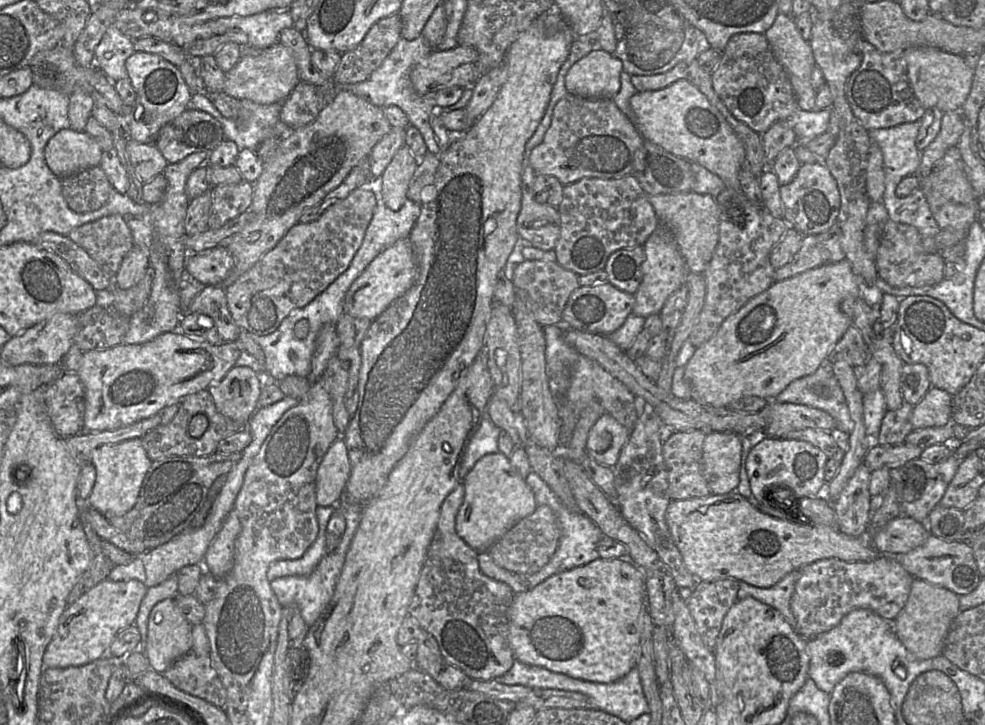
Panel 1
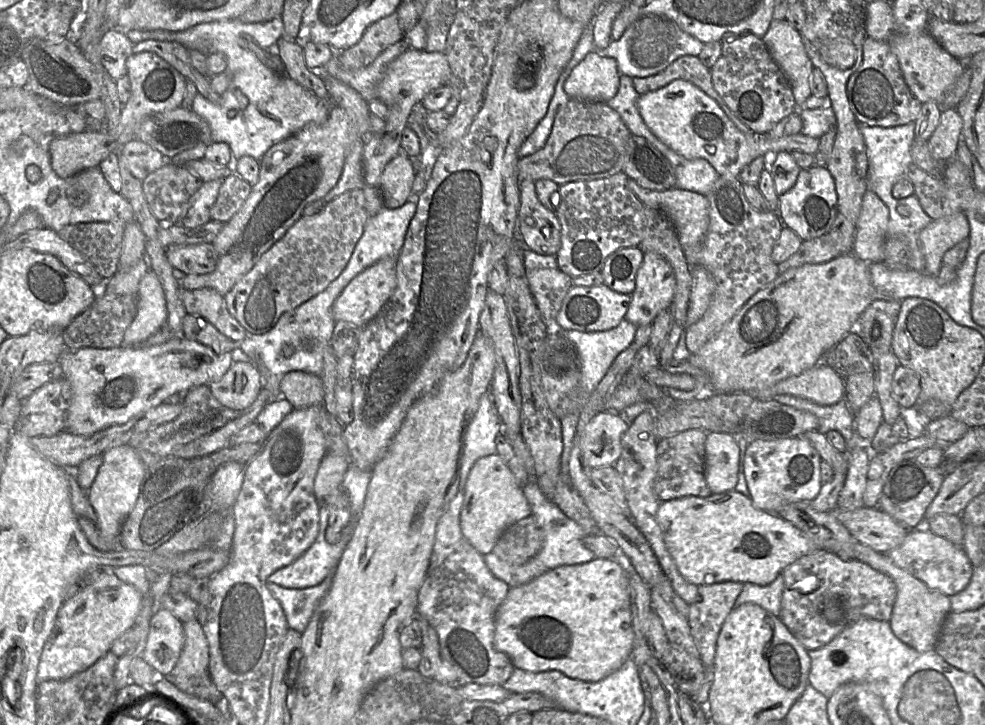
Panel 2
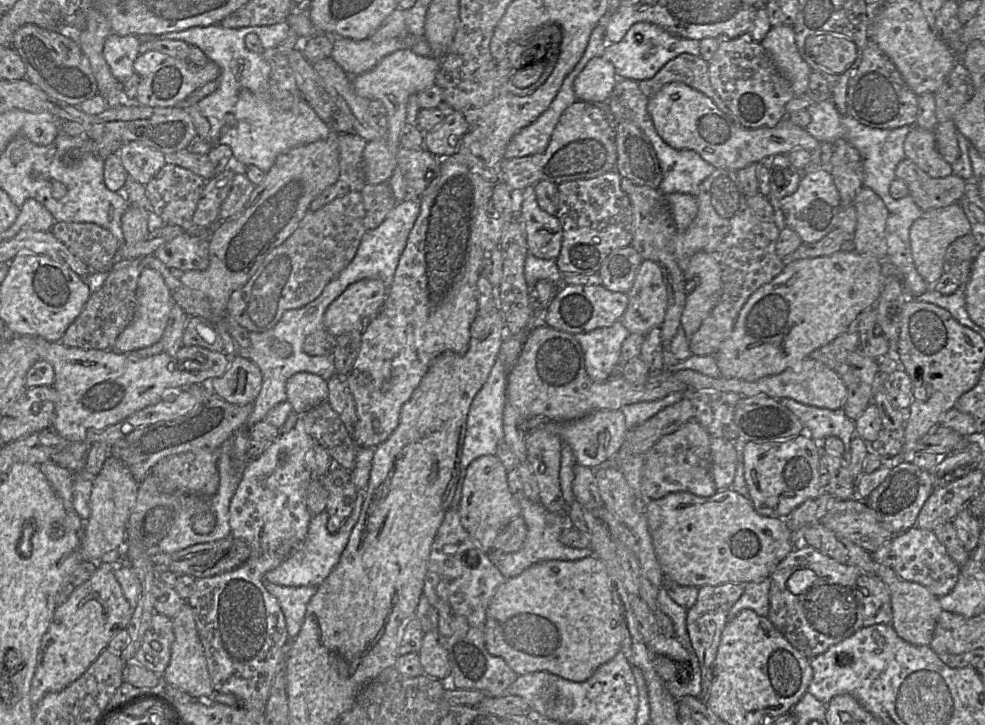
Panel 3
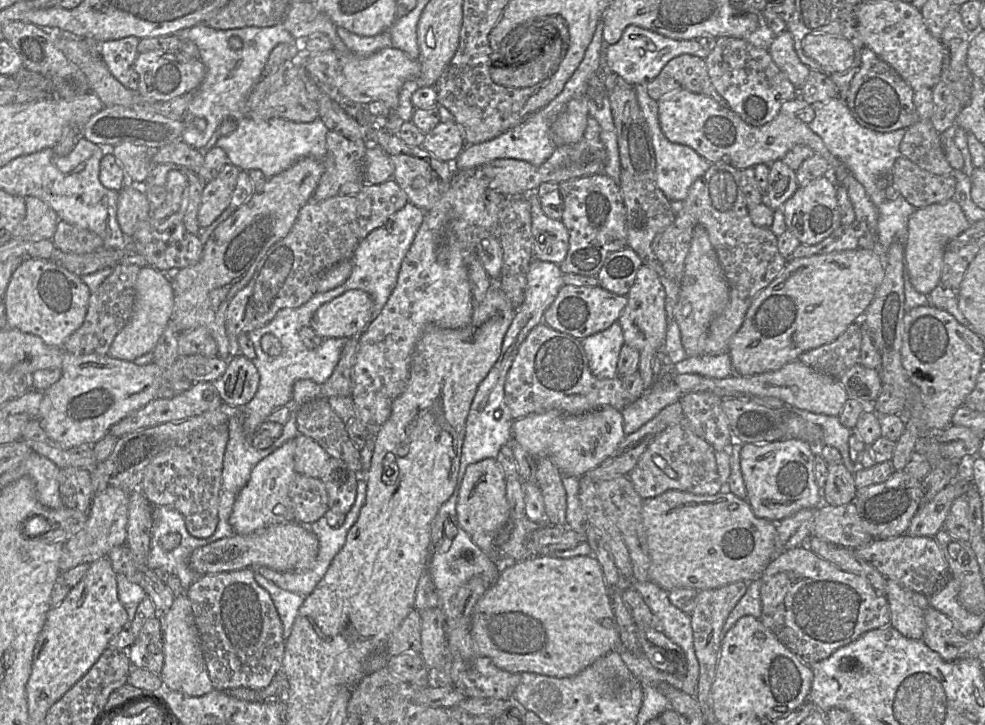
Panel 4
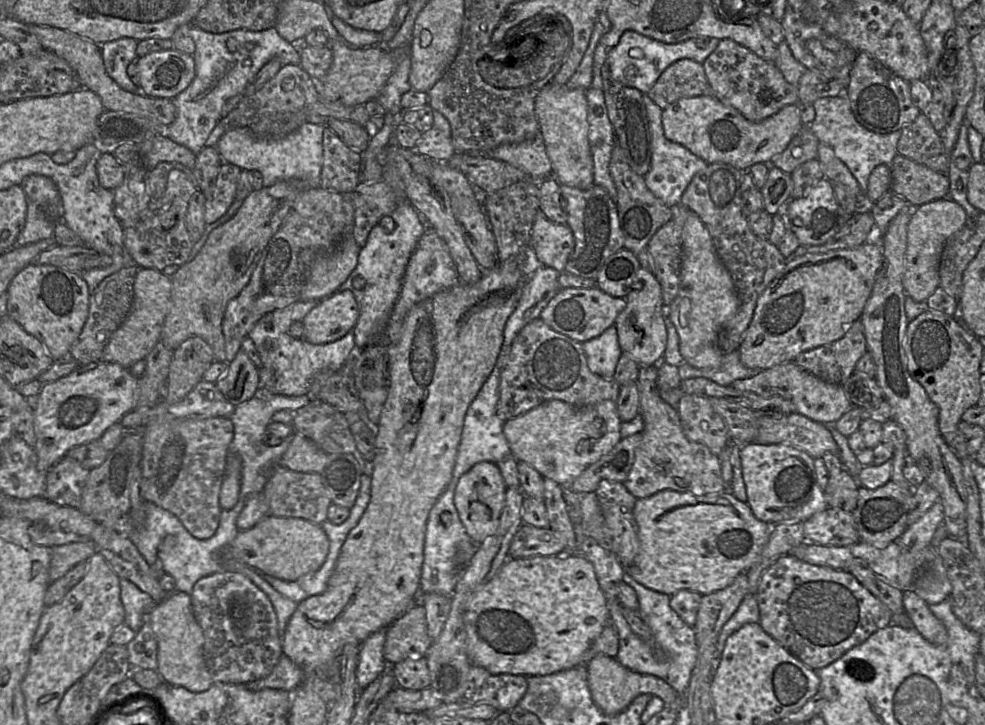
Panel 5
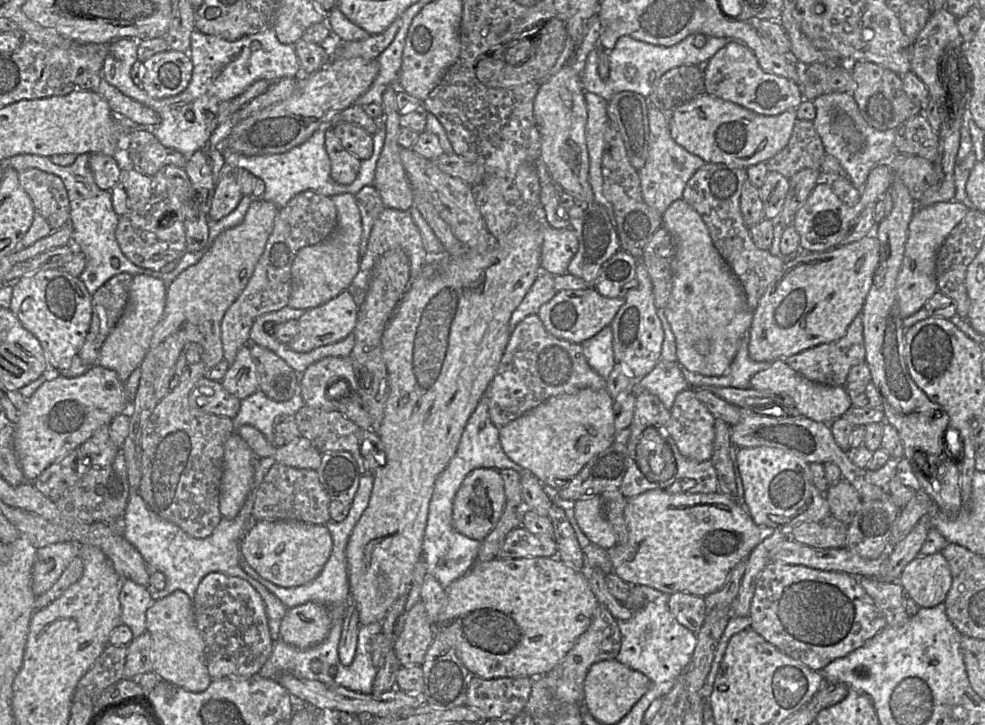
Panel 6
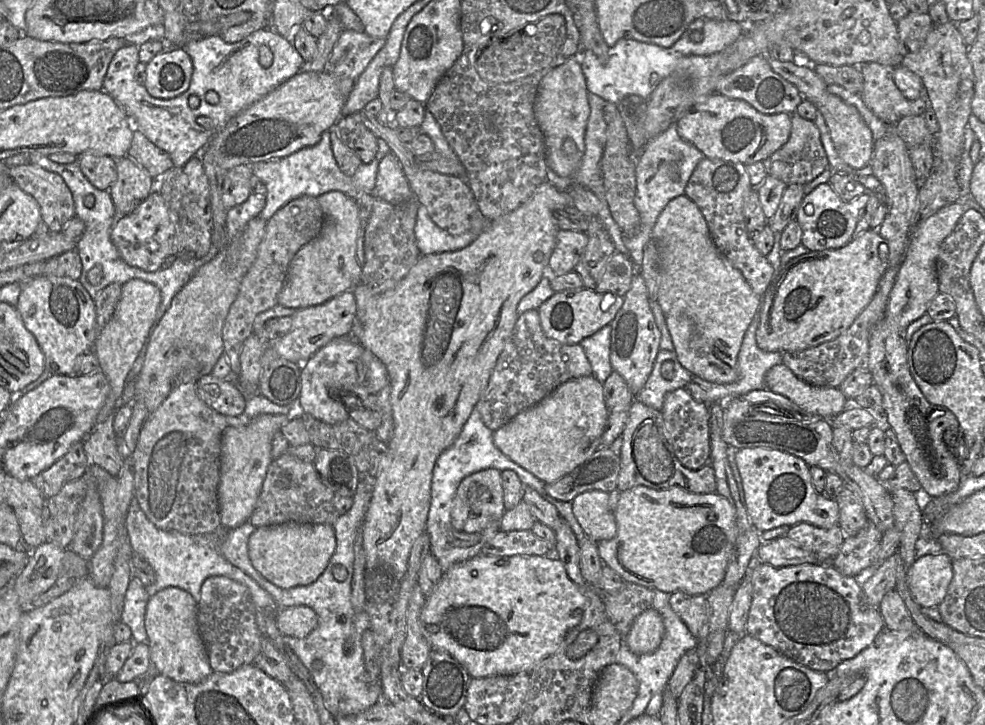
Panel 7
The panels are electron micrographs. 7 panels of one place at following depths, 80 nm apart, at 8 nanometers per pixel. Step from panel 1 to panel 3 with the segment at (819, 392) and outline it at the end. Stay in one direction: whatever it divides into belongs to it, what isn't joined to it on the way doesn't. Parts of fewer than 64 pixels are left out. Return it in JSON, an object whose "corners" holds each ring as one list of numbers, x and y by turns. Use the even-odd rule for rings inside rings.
{"corners":[[782,398,779,401,797,416,804,426,804,432,817,443,822,443,831,436,839,438,845,447,843,456,850,462,850,443,856,436,856,424,845,415,843,408,821,409,790,398]]}

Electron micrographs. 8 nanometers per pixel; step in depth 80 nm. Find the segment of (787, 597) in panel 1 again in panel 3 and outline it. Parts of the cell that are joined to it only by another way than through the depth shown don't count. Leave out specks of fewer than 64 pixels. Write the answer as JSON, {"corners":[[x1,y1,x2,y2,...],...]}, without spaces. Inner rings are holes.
{"corners":[[770,579,759,583,745,584,744,591,727,615,727,622,744,609,753,610,757,615,767,617,769,612]]}

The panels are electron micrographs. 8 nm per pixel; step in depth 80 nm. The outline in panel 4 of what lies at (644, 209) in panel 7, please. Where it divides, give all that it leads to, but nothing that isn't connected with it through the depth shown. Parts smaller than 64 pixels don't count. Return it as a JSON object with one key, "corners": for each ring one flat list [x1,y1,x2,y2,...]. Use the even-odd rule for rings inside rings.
{"corners":[[635,85,634,89,639,106,651,133,652,144,656,156,656,175,654,183,676,206,678,203,682,203,687,197,692,183,697,178,704,175,712,164,691,147,669,141,660,128,658,102,648,95,646,85]]}

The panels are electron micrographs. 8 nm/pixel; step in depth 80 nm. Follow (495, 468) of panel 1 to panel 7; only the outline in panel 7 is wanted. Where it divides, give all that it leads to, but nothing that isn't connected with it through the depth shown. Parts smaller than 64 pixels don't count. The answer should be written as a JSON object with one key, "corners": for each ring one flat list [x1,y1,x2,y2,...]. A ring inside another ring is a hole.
{"corners":[[487,468,466,476,458,486,452,503,451,523,455,530,476,533,491,522,501,520,506,511,501,471]]}

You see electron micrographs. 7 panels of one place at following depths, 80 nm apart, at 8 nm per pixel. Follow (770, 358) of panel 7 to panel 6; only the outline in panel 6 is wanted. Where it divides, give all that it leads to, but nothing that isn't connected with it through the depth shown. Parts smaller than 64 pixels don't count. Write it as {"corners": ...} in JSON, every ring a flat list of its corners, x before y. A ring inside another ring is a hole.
{"corners":[[749,331,744,333,739,349,729,369,722,376,703,376,681,367,682,374,691,388,695,387,731,387,737,389,750,388,750,379,758,372,771,366,772,362,756,362,749,357]]}

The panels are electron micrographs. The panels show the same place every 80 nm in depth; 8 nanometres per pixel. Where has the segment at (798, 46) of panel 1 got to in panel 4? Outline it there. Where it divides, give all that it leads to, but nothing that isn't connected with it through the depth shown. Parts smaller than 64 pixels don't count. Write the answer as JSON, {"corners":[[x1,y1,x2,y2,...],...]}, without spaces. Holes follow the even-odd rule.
{"corners":[[786,29,776,35,768,50,774,63,794,87,800,90,811,70,799,59,791,33]]}

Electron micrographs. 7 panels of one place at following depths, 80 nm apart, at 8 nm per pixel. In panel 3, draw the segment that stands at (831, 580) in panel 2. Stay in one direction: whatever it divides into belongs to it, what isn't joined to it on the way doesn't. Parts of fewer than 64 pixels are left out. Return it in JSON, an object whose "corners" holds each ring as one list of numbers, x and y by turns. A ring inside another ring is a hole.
{"corners":[[795,542,795,548,779,562,769,579,770,605,767,618,787,641,809,660,864,627,891,624,890,593,877,575,855,566,841,564,810,546]]}

